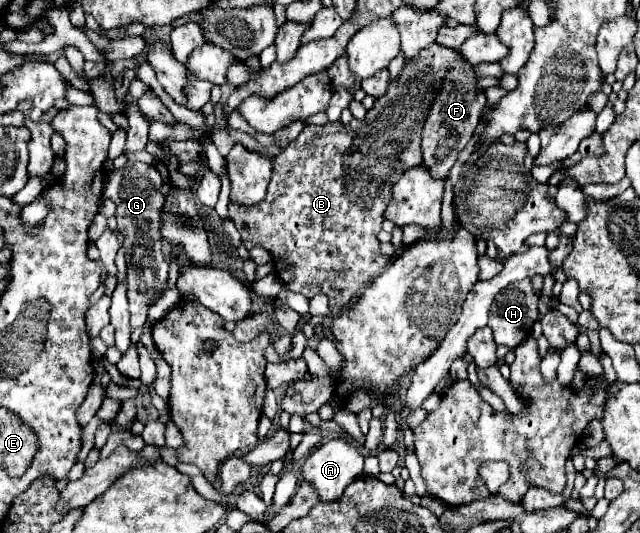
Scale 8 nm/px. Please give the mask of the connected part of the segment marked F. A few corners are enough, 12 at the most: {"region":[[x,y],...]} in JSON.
{"region":[[452,64],[422,132],[422,166],[450,174],[486,106],[476,68]]}

